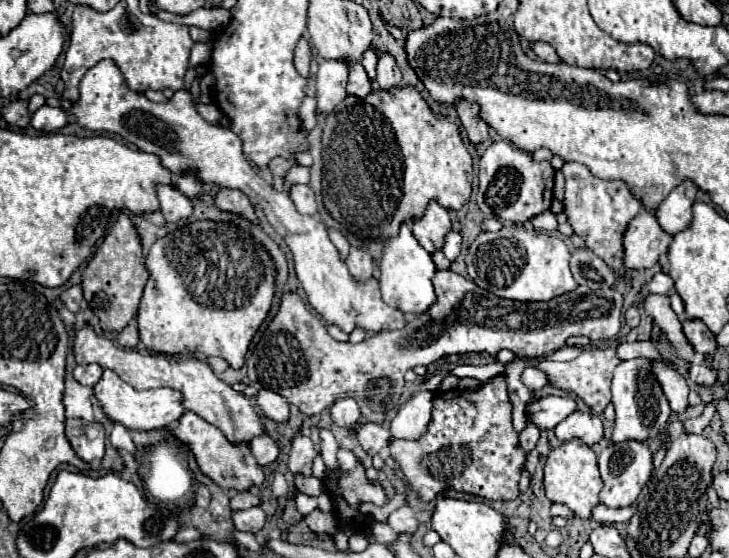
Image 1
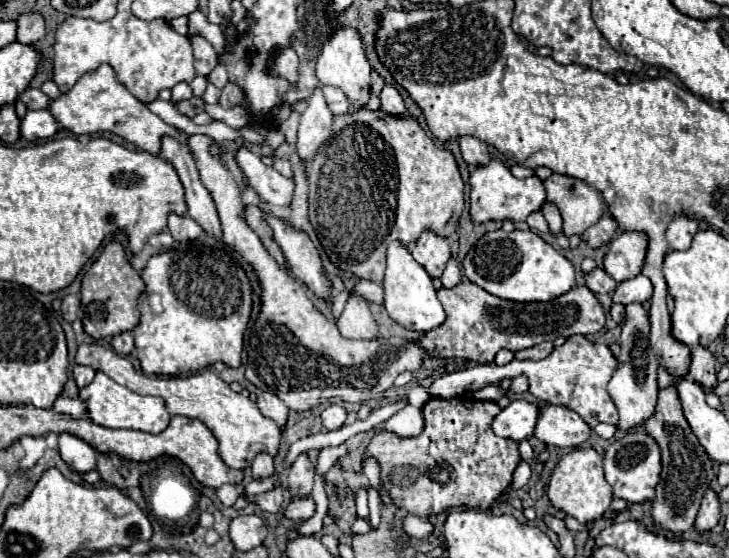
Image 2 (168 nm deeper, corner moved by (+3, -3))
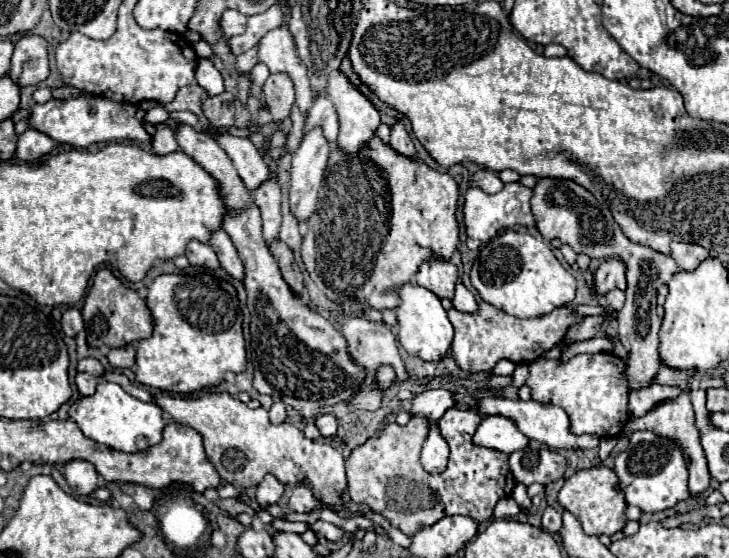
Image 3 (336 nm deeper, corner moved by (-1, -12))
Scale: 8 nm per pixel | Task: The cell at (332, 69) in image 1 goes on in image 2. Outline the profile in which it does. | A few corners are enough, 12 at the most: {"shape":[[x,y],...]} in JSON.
{"shape":[[322,87],[300,115],[296,149],[310,161],[332,137],[332,111]]}

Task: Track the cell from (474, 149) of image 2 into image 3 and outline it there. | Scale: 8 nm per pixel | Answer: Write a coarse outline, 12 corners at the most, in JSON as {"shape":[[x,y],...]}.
{"shape":[[484,170],[474,174],[474,184],[486,194],[504,188],[496,172]]}

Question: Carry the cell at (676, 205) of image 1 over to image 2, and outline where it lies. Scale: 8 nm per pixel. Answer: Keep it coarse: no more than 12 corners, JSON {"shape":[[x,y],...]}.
{"shape":[[674,215],[666,231],[668,247],[688,249],[696,219]]}

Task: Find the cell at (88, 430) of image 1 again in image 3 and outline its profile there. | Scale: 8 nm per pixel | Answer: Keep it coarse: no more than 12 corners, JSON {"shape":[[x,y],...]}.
{"shape":[[86,460],[64,464],[64,476],[76,496],[98,488],[98,474]]}

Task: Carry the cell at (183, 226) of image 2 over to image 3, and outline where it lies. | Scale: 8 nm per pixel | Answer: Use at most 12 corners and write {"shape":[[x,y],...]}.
{"shape":[[190,242],[186,258],[192,266],[220,268],[210,244]]}

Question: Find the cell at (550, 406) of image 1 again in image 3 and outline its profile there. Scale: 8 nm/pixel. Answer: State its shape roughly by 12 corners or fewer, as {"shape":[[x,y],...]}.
{"shape":[[484,416],[472,442],[512,454],[528,438],[504,416]]}

